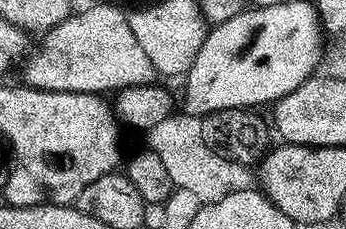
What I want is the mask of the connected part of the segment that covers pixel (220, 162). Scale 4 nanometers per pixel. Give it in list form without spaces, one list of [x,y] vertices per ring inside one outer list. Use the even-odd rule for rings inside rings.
[[[184,112],[184,115],[172,114],[146,132],[147,147],[163,161],[168,178],[176,188],[191,191],[201,204],[224,200],[233,192],[253,189],[254,172],[249,166],[236,164],[213,152],[203,138],[202,118],[199,115]]]

